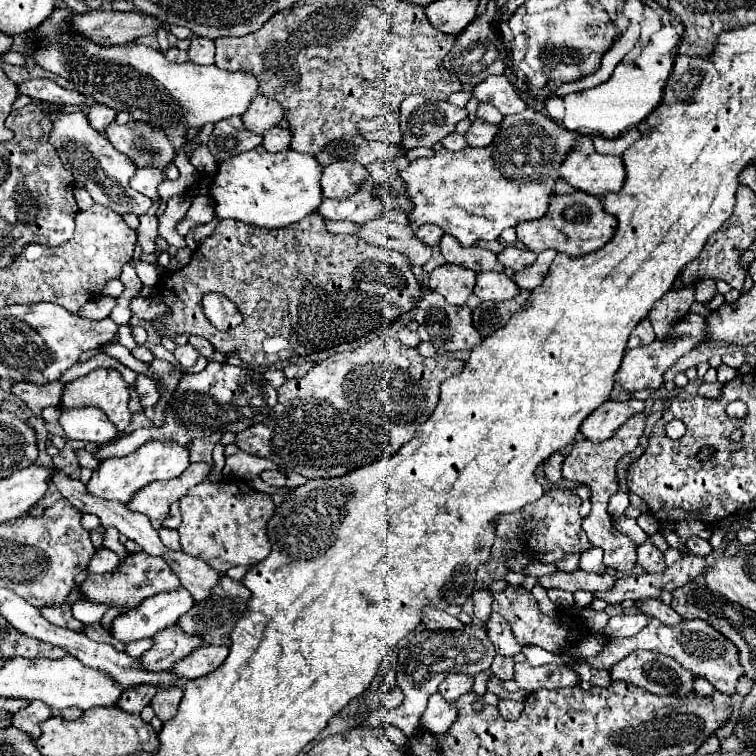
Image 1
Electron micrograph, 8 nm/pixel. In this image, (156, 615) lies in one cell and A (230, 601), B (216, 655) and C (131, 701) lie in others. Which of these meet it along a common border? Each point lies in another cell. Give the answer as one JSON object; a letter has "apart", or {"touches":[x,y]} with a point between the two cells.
{"A":{"touches":[185,613]},"B":"apart","C":"apart"}

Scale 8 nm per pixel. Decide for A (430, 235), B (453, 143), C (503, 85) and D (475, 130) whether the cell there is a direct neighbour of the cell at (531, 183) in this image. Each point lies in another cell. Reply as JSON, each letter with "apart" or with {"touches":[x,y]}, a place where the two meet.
{"A":{"touches":[433,225]},"B":{"touches":[456,150]},"C":{"touches":[517,112]},"D":{"touches":[489,144]}}

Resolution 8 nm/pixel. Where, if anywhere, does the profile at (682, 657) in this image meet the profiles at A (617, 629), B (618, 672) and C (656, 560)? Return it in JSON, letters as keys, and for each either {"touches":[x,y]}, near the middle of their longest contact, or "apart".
{"A":{"touches":[632,635]},"B":{"touches":[659,653]},"C":"apart"}

